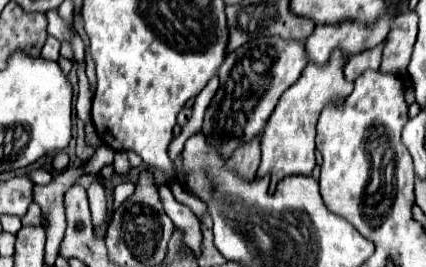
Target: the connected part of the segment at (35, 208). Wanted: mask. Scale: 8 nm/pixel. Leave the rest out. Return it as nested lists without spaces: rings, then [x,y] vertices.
[[[32,202],[30,208],[28,208],[28,212],[26,212],[26,216],[22,218],[22,224],[24,226],[28,226],[28,224],[40,224],[40,216],[42,216],[40,206],[36,202]]]

